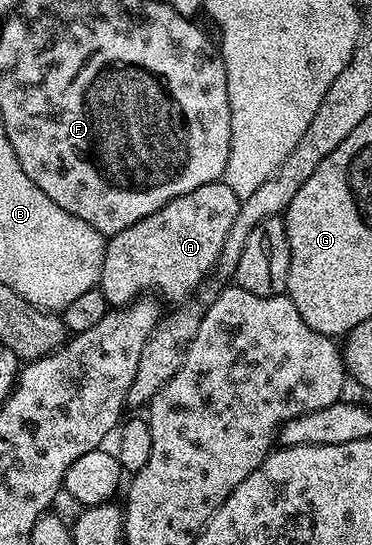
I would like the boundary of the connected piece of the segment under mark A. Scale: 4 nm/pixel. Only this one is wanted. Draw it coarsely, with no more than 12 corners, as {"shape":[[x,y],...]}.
{"shape":[[223,181],[174,197],[105,242],[113,308],[188,298],[239,208]]}

